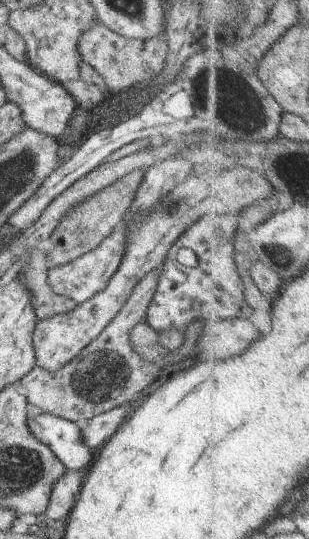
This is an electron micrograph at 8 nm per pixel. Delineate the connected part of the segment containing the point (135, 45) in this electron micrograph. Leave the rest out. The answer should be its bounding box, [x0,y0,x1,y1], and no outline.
[78,19,168,94]

